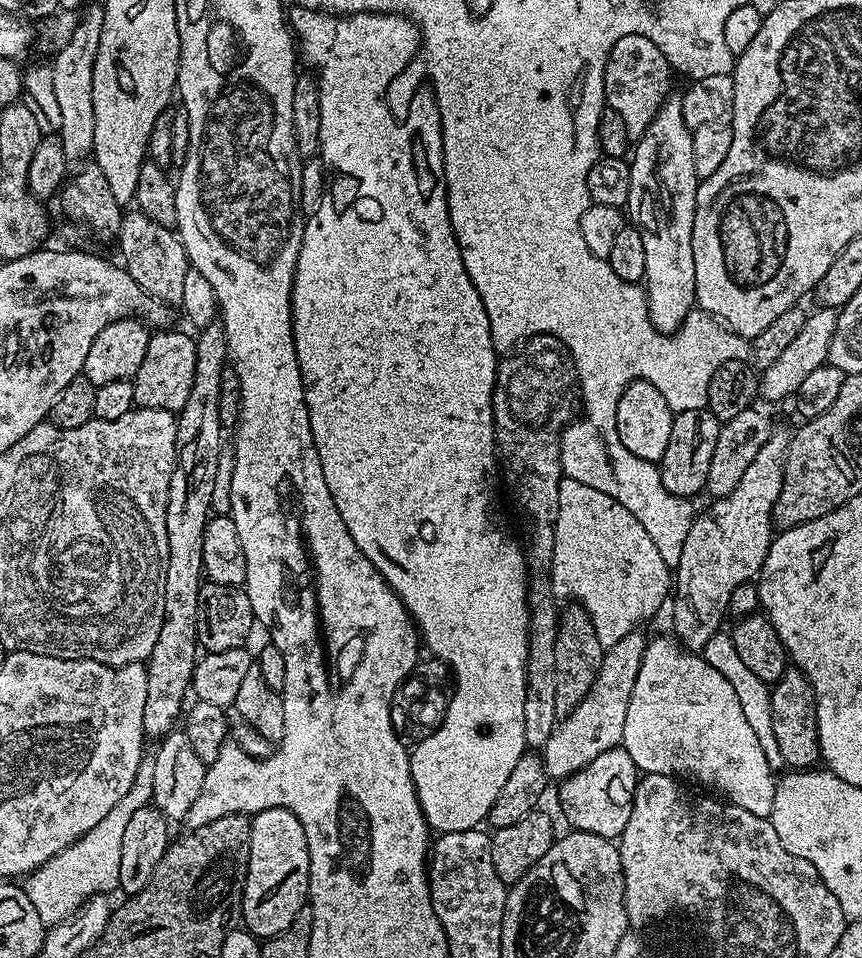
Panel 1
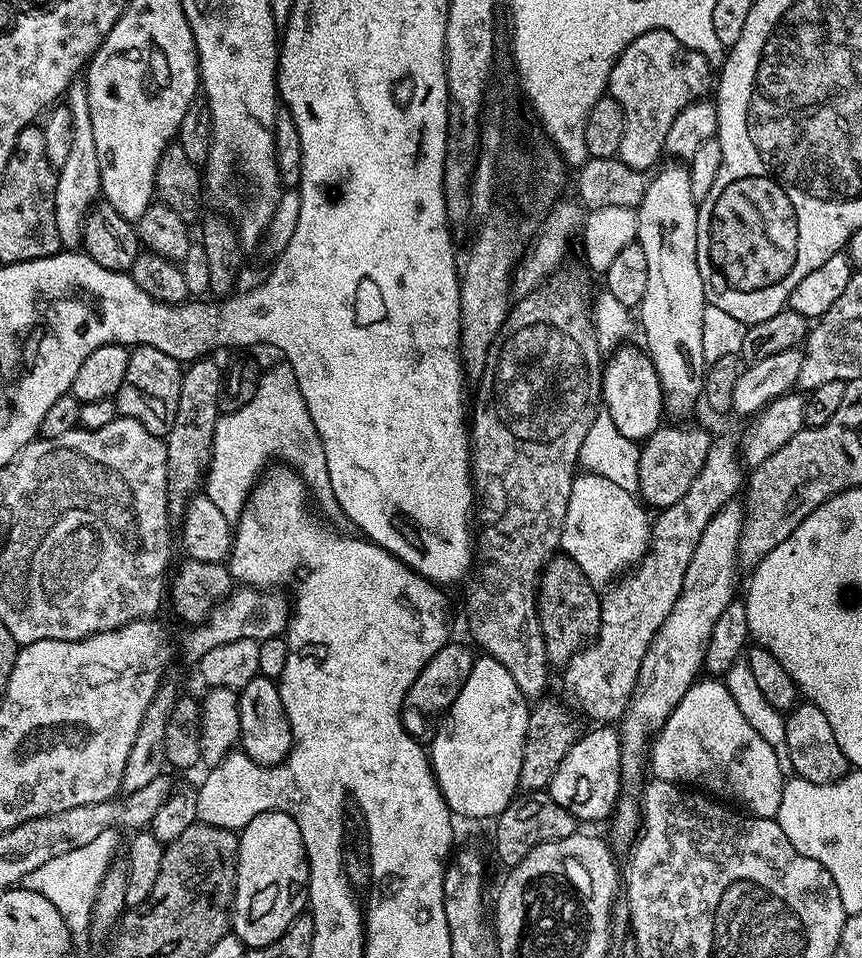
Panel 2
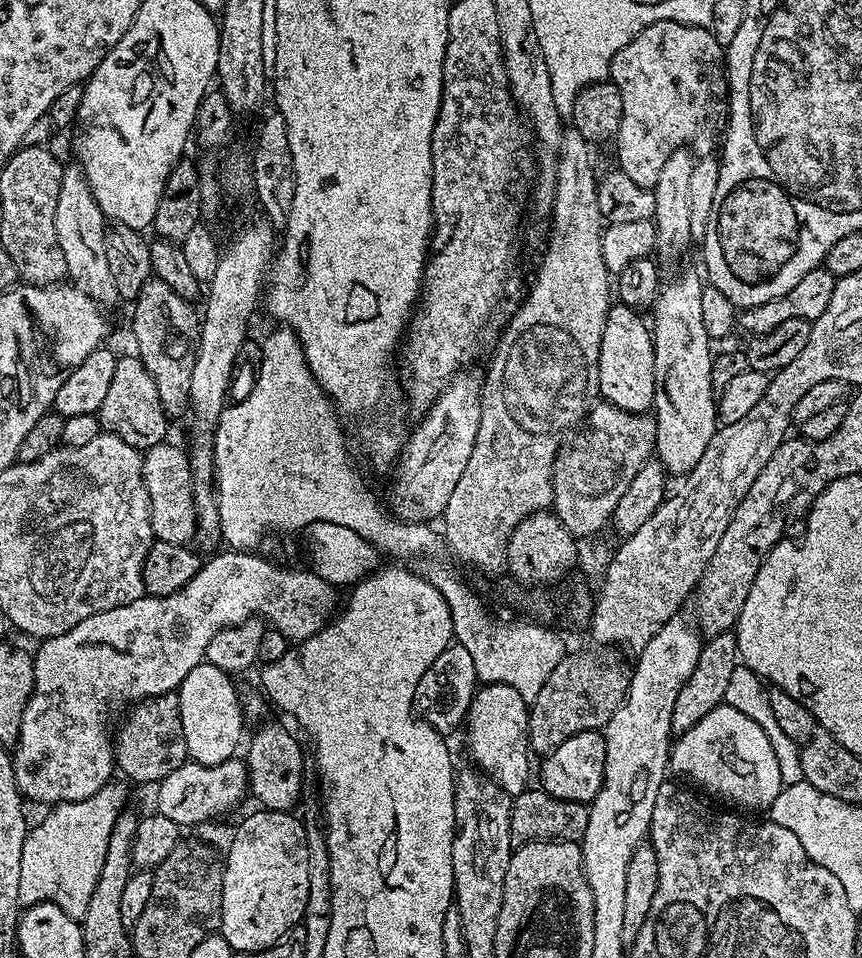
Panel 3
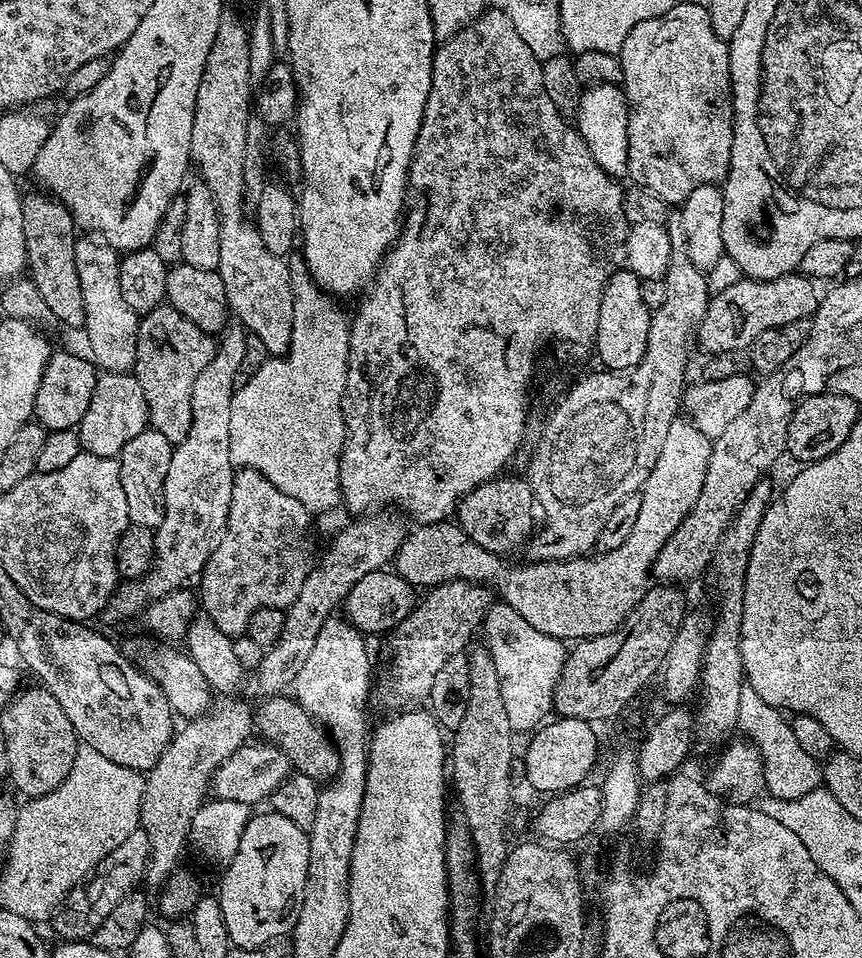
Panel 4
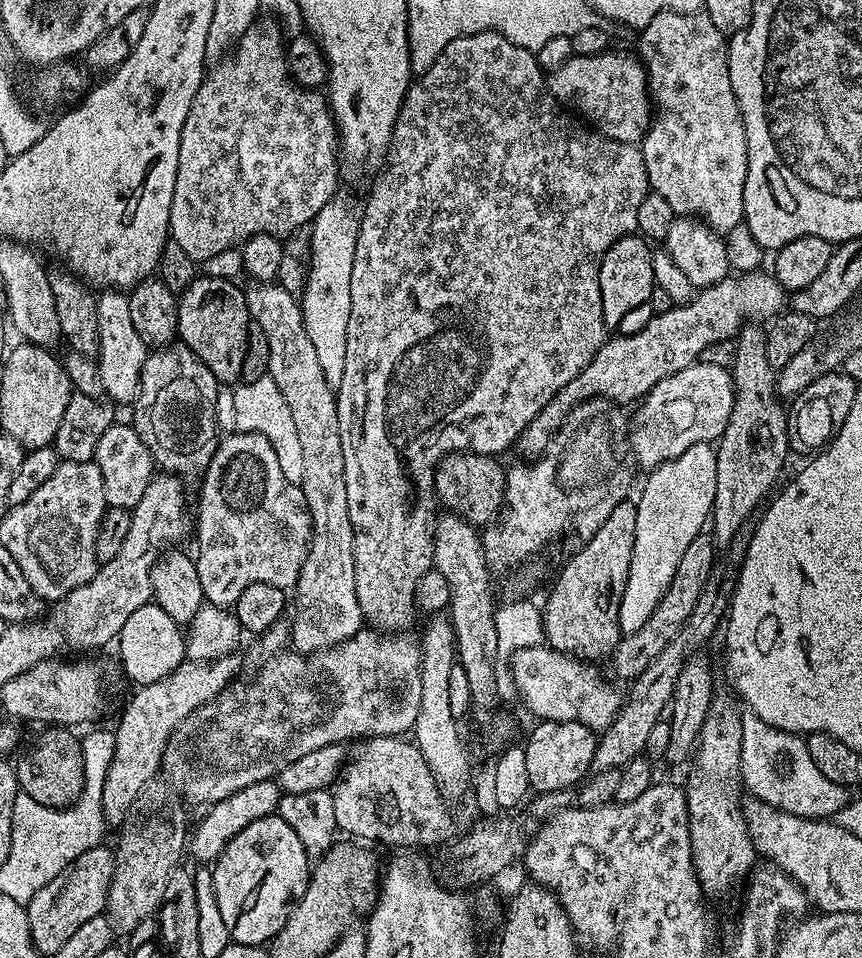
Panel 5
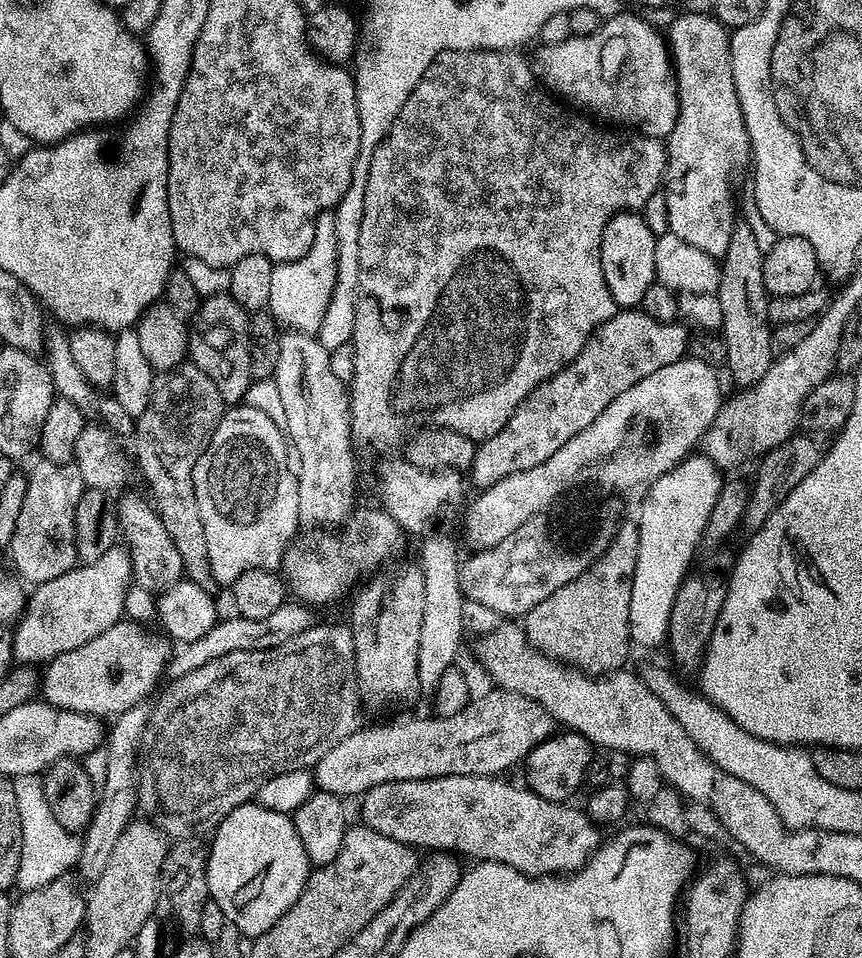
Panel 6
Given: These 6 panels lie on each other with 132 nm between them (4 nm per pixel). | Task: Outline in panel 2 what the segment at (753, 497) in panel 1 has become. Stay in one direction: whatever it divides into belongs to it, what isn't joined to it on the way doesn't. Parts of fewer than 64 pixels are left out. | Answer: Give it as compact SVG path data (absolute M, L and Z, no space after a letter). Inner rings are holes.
M733 498L726 506L722 506L722 510L718 510L718 514L714 514L706 530L702 530L694 546L694 558L690 558L690 566L686 566L686 578L682 578L678 602L674 602L674 610L666 614L666 622L662 622L646 650L646 658L642 658L642 670L638 674L638 682L632 691L628 709L618 721L622 795L610 817L610 844L613 849L631 849L642 827L642 813L637 797L641 795L646 783L646 769L650 764L650 741L671 721L668 720L671 716L673 719L686 690L690 690L690 686L695 684L701 675L714 622L737 595L736 551L738 538L742 534L745 511L745 505L741 501L739 504L739 499Z

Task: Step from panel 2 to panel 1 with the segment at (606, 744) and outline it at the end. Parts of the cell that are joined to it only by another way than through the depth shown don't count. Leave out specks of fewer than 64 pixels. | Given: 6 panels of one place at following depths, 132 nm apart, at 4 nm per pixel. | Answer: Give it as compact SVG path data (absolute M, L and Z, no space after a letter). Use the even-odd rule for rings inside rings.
M622 746L611 748L573 776L559 781L560 808L575 831L598 834L615 841L622 830L626 830L626 822L630 822L637 779L638 769L634 758L630 758L630 754Z

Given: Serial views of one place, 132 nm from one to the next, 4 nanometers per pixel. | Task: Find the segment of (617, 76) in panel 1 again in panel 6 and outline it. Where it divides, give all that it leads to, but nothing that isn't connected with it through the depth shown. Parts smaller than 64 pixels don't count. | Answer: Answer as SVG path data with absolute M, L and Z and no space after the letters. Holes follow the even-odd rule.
M684 12L669 26L668 32L666 28L680 109L678 122L674 122L674 130L666 137L668 167L664 170L662 191L666 194L666 210L670 210L668 231L682 238L682 242L690 242L690 246L698 246L698 250L722 258L726 246L730 246L730 234L738 219L736 200L732 197L732 179L736 172L743 170L744 164L746 168L749 163L750 145L734 86L729 29L715 15L705 12Z

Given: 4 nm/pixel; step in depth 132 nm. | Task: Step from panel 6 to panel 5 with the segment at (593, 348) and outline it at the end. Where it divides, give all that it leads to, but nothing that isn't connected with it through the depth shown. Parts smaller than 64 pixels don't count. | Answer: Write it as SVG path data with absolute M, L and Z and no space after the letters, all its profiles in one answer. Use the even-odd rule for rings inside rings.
M764 270L742 272L736 275L729 274L725 280L714 286L699 289L687 304L677 304L670 310L655 313L648 319L642 330L638 330L634 334L613 335L611 338L605 339L598 354L594 354L594 358L590 358L588 365L573 380L566 382L566 386L562 390L558 390L558 394L554 398L550 398L547 406L533 418L530 426L526 426L526 430L522 430L522 434L516 439L514 445L515 451L520 451L524 455L521 457L524 458L535 458L542 455L552 435L560 429L560 423L568 417L568 413L577 404L593 398L603 398L609 402L636 399L639 401L647 396L654 386L658 386L664 383L666 378L678 374L678 370L686 370L691 364L697 363L702 350L706 350L706 346L710 346L714 342L732 340L740 333L740 329L745 324L771 321L773 316L780 315L785 308L785 288L777 282L775 276Z

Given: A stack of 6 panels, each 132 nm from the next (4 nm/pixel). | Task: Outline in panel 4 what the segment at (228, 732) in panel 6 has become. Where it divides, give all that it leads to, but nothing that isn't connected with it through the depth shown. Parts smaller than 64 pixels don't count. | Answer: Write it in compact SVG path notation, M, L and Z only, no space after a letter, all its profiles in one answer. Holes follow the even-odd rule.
M447 580L445 584L435 585L423 593L422 599L417 603L416 609L400 623L395 629L392 640L392 661L384 673L379 673L374 684L374 700L388 710L408 710L419 702L427 701L430 686L434 686L434 678L438 669L448 659L461 655L464 647L472 640L472 635L477 635L482 621L489 608L493 607L494 596L483 584L474 584L466 580Z

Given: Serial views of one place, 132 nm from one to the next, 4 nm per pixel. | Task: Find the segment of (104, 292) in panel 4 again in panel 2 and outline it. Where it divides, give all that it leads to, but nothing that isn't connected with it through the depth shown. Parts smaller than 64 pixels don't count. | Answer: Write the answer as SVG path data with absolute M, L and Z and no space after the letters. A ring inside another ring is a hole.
M77 78L68 87L66 103L74 118L74 135L70 155L57 171L54 190L54 222L58 222L61 245L72 250L81 243L84 235L84 220L88 211L102 196L102 153L98 138L94 134L94 122L90 118L90 94L87 79Z

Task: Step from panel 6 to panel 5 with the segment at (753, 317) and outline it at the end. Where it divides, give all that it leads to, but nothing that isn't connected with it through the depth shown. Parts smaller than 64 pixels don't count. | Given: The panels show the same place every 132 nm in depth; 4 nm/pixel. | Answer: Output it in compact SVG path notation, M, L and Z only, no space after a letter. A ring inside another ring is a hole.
M749 322L735 336L734 343L736 353L730 371L736 397L730 422L726 422L726 430L715 445L716 493L710 517L710 533L720 550L741 535L740 527L757 515L766 497L777 487L776 479L790 457L788 413L785 405L774 397L778 372L766 358L764 328Z

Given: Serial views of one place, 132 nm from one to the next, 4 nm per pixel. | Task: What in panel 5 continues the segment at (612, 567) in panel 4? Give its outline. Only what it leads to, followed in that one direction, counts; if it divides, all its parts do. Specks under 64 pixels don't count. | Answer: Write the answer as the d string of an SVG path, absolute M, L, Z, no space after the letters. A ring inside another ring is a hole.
M694 448L686 449L665 464L647 473L648 485L638 495L640 531L634 534L634 550L630 572L620 599L618 622L624 636L641 630L654 608L670 586L672 572L678 567L679 556L685 553L688 541L696 536L692 529L692 476Z

